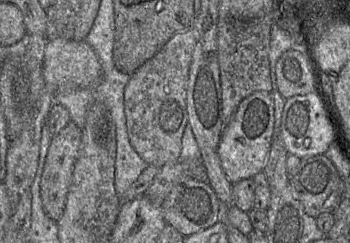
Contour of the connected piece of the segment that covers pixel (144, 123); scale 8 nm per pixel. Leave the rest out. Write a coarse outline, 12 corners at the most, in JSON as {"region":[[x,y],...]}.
{"region":[[195,29],[174,34],[124,89],[129,140],[180,159]]}

